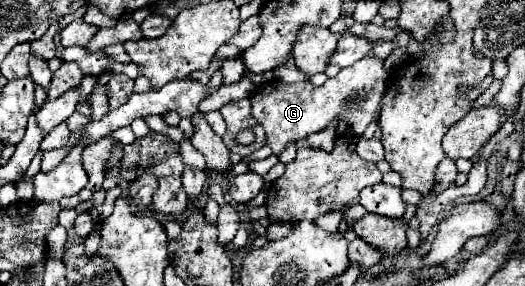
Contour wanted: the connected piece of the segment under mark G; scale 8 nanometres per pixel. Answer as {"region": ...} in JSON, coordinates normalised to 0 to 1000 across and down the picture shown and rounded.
{"region":[[[703,192],[676,227],[650,241],[642,269],[623,276],[611,304],[600,304],[592,290],[550,297],[516,283],[478,332],[482,409],[505,451],[509,507],[524,542],[535,542],[550,500],[581,486],[600,458],[615,458],[619,437],[627,437],[634,416],[657,423],[665,444],[672,444],[676,472],[688,472],[707,430],[710,402],[722,388],[737,269],[741,255],[730,241],[730,213]]]}

